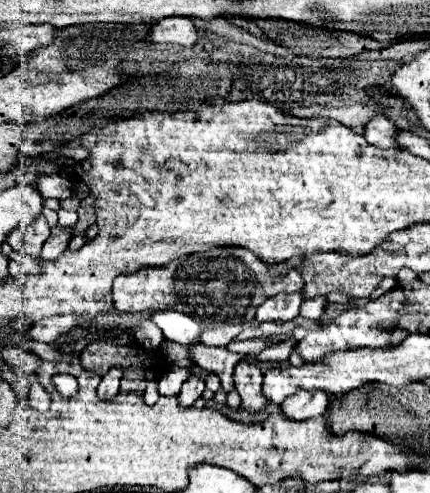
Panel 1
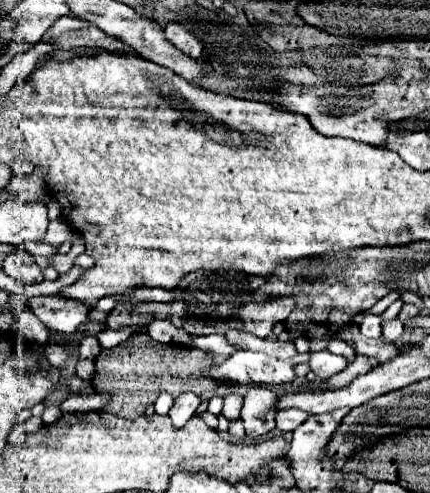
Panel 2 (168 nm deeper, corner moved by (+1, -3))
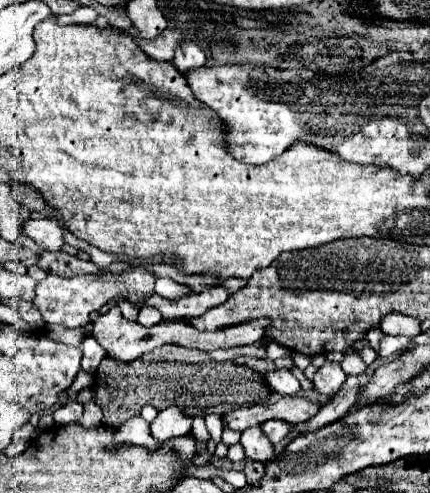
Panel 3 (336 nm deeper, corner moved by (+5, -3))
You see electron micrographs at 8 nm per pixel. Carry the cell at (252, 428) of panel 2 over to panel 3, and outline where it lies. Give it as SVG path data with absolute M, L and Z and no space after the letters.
M251 426L251 428L243 430L241 432L241 444L245 448L245 456L251 458L251 460L265 464L265 462L275 458L273 444L269 442L269 438L261 430L261 426Z

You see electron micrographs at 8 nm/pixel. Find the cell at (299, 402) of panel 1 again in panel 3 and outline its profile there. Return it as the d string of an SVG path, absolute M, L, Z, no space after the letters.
M269 420L269 422L263 422L263 428L265 428L265 434L271 440L271 444L277 444L289 434L291 426L285 420Z

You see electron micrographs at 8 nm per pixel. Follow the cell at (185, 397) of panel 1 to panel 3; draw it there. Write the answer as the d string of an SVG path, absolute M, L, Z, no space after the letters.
M169 406L157 414L151 422L151 434L155 440L165 442L191 432L191 416L187 416L179 406Z

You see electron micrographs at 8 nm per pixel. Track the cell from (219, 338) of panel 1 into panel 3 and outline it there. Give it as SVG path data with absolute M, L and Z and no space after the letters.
M325 362L317 372L315 372L315 378L313 378L313 384L315 388L323 394L323 396L333 396L341 384L345 382L345 372L341 368L339 362Z

